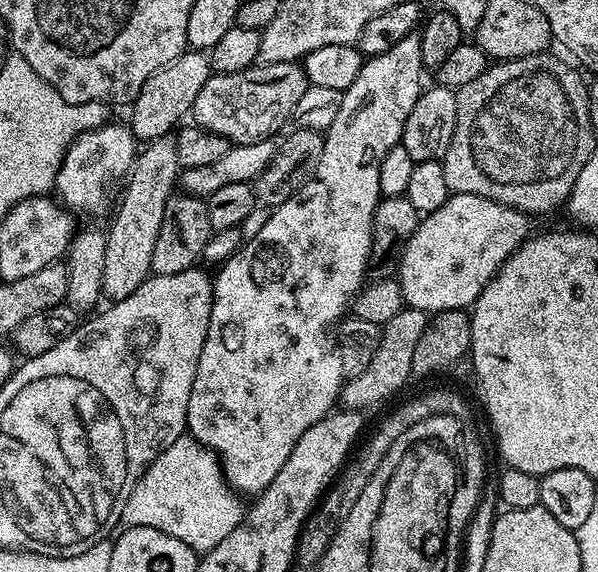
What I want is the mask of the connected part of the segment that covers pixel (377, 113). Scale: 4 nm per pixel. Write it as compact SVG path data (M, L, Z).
M418 34L405 36L400 42L396 42L396 46L392 46L392 50L379 56L369 57L363 63L356 82L352 82L352 86L348 86L348 90L342 93L340 110L336 110L336 118L333 120L332 126L327 128L324 133L326 138L324 155L320 157L320 166L316 166L314 177L296 195L288 198L288 202L277 205L271 211L274 213L259 226L258 233L251 240L249 237L239 248L238 253L230 256L226 263L217 269L218 276L216 272L213 277L212 318L208 322L204 350L200 350L200 362L196 366L192 394L188 398L186 432L217 456L218 463L222 465L222 474L226 478L226 483L235 493L247 492L250 498L254 498L259 492L264 491L268 482L272 482L272 478L276 478L276 474L280 474L280 466L284 466L284 462L288 462L288 454L292 454L296 442L300 442L300 434L304 434L304 430L308 430L308 426L329 416L335 405L339 403L347 375L342 365L342 353L338 350L336 336L331 329L347 315L346 307L349 304L351 307L355 303L356 297L367 283L370 251L374 237L374 215L378 210L378 201L383 199L380 190L382 163L388 153L402 143L404 122L408 122L408 114L412 114L412 106L416 106L416 98L420 98L420 94L424 91L422 72L424 73L424 65L421 60L421 38Z

